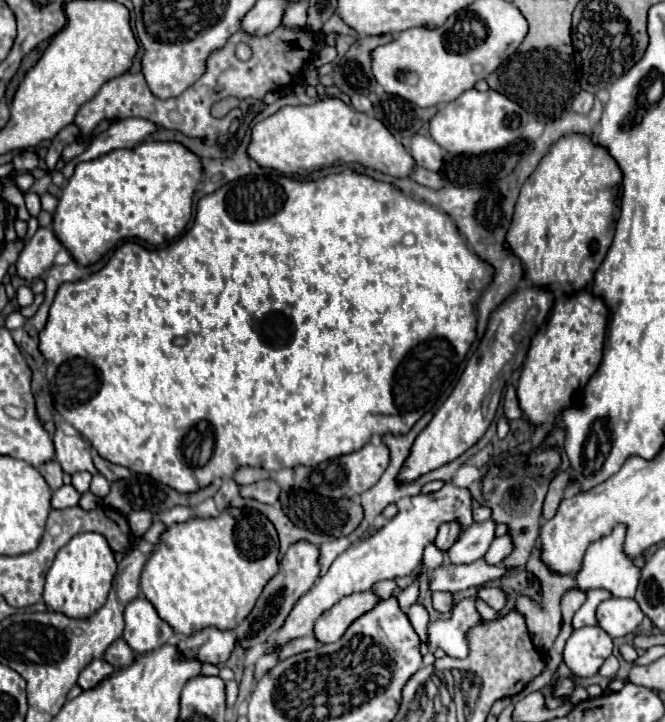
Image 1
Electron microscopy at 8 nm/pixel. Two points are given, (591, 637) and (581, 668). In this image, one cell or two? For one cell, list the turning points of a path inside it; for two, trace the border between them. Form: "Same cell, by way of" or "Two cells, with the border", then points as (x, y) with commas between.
Same cell, by way of (574, 653)

